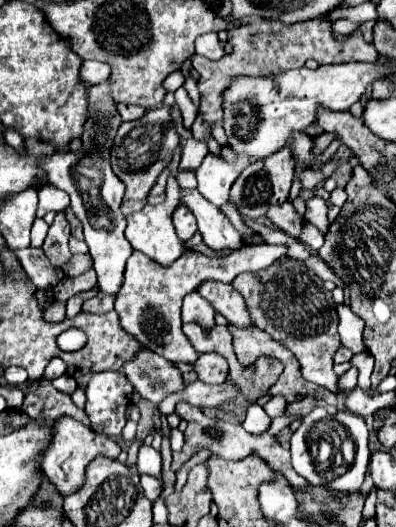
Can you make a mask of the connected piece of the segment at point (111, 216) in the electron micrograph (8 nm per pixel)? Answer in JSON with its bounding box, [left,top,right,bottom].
[38,80,132,296]

